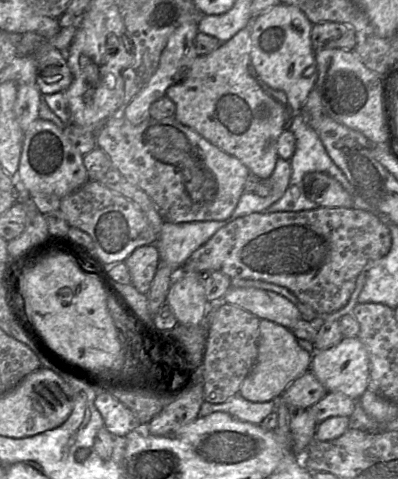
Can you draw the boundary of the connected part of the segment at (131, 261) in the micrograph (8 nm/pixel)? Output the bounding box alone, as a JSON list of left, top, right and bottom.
[124,244,159,294]

